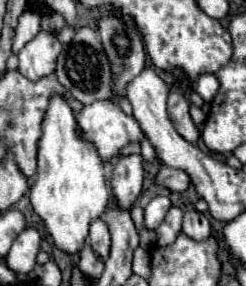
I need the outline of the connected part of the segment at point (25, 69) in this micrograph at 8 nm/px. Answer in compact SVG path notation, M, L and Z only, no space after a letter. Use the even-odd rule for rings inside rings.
M39 32L25 48L17 54L19 56L19 72L25 74L29 80L39 80L49 76L55 70L55 60L61 54L63 44L57 36Z

